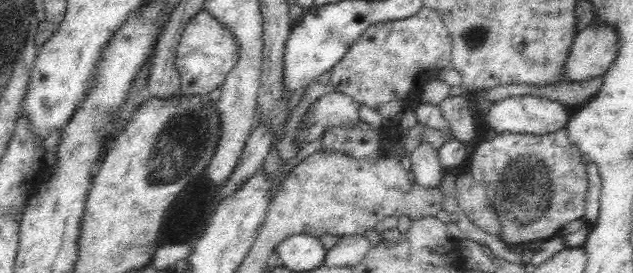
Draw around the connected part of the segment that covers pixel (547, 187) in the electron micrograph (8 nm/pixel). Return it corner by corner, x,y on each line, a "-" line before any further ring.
564,128
541,135
497,133
475,148
470,159
470,172
485,187
489,203
500,219
500,239
508,246
548,240
560,234
564,225
580,220
585,215
585,193
588,187
585,157
570,141

